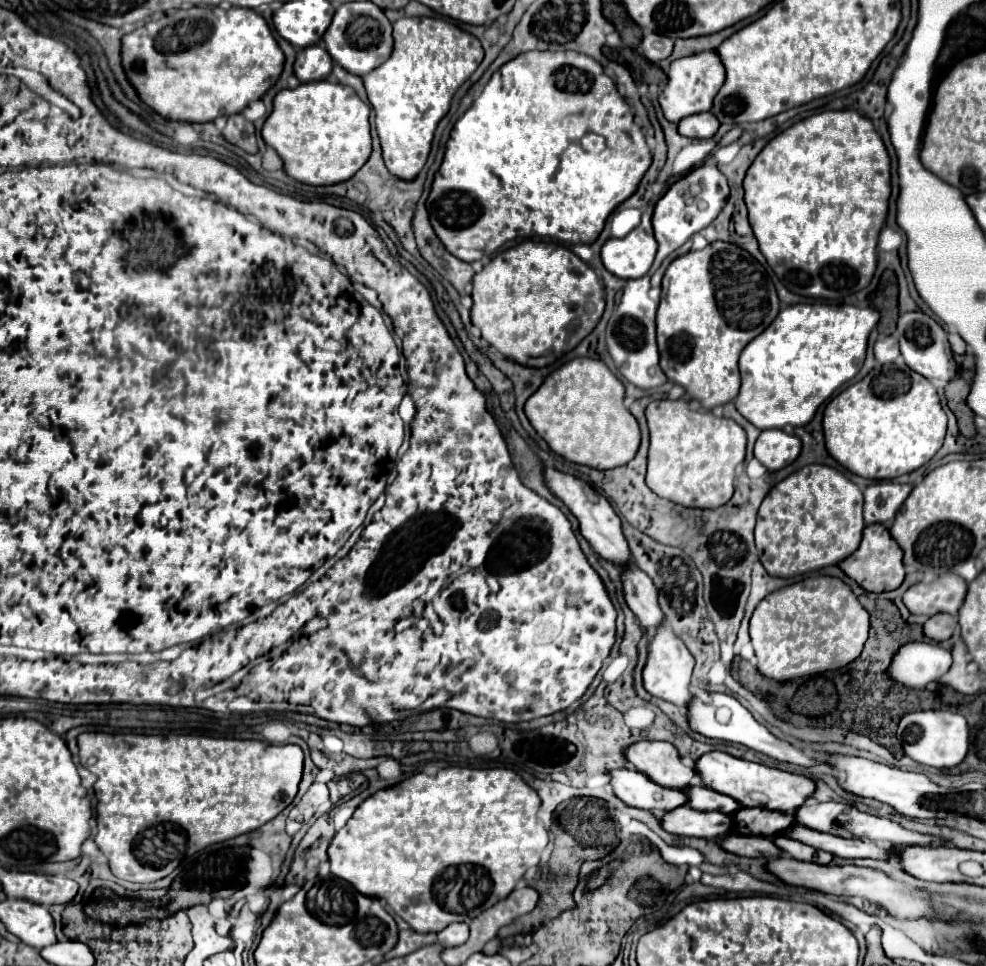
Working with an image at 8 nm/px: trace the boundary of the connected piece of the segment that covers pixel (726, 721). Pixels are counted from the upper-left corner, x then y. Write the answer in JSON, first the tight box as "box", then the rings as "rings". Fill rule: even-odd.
{"box":[688,693,826,767],"rings":[[[714,693],[712,695],[712,705],[702,705],[698,699],[692,699],[692,705],[688,709],[690,715],[690,725],[694,731],[712,737],[712,739],[722,739],[722,741],[730,741],[730,743],[740,743],[746,745],[758,753],[764,753],[772,759],[778,761],[786,761],[786,763],[796,763],[802,767],[814,767],[814,765],[826,765],[814,757],[810,757],[804,749],[798,749],[794,745],[790,745],[788,741],[782,741],[778,737],[774,737],[762,723],[758,723],[752,713],[740,705],[738,699],[734,699],[732,695],[724,695],[724,693]]]}

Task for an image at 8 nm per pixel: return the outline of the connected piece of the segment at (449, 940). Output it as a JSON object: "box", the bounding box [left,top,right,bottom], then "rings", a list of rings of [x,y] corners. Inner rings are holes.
{"box":[438,923,468,947],"rings":[[[452,923],[438,933],[438,941],[444,947],[458,947],[458,945],[466,943],[466,939],[468,939],[468,925],[466,923]]]}

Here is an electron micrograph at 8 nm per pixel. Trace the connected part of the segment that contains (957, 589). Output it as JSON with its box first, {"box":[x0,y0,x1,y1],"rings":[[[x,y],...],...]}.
{"box":[904,575,968,617],"rings":[[[942,575],[938,577],[936,581],[932,583],[916,583],[912,585],[906,593],[904,593],[904,605],[912,611],[912,613],[918,613],[918,615],[928,615],[932,617],[934,613],[950,613],[950,615],[956,615],[960,605],[962,605],[962,599],[966,595],[966,589],[968,589],[968,583],[962,579],[962,577],[956,577],[956,575]]]}

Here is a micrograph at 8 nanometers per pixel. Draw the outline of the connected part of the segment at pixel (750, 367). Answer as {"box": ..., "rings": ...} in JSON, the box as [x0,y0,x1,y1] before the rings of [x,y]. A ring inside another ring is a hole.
{"box":[736,303,878,431],"rings":[[[798,303],[784,307],[740,355],[742,387],[736,409],[760,431],[806,425],[816,409],[860,371],[870,329],[878,317],[878,311],[854,305]]]}

